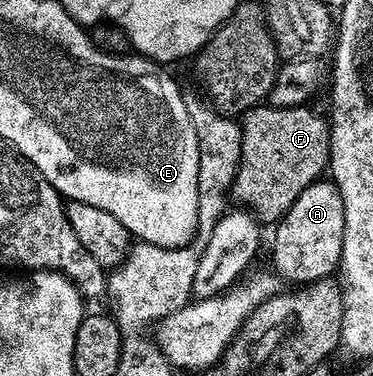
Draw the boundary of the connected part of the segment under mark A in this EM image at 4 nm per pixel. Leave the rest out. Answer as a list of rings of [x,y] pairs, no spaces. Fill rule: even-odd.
[[[329,179],[311,182],[285,212],[285,216],[276,222],[272,268],[282,278],[285,276],[289,281],[303,281],[302,283],[333,277],[341,263],[344,226],[343,195],[339,195],[337,186]]]

